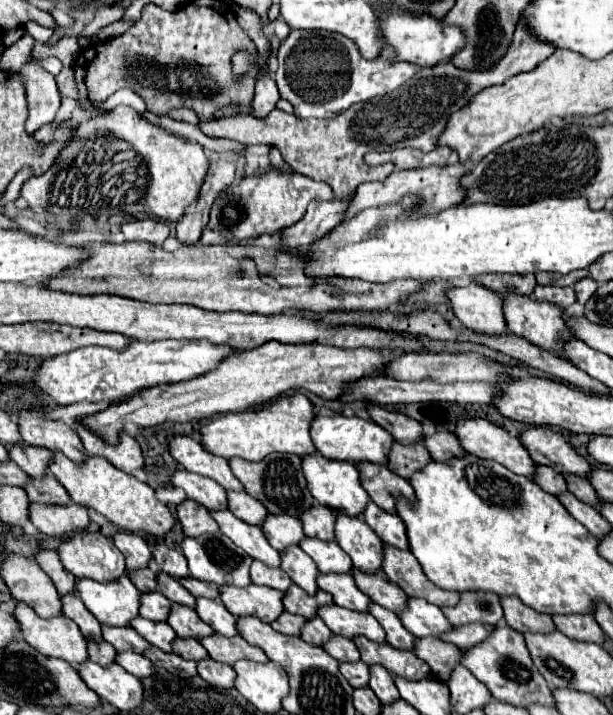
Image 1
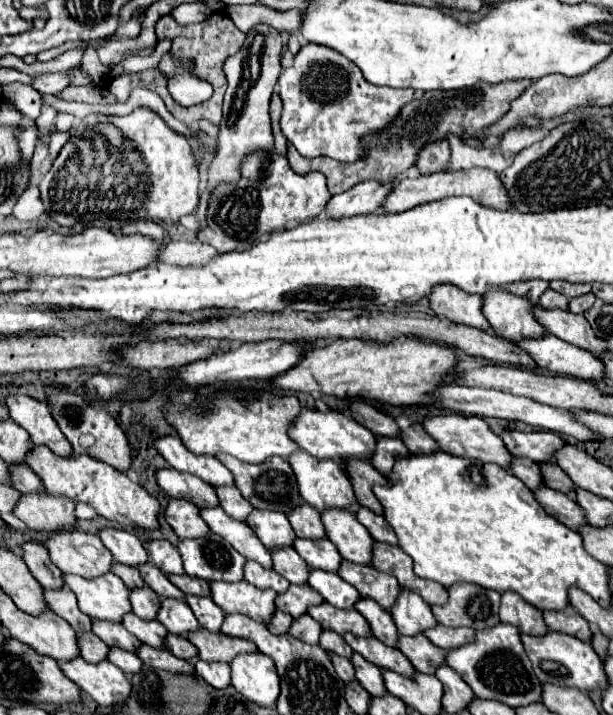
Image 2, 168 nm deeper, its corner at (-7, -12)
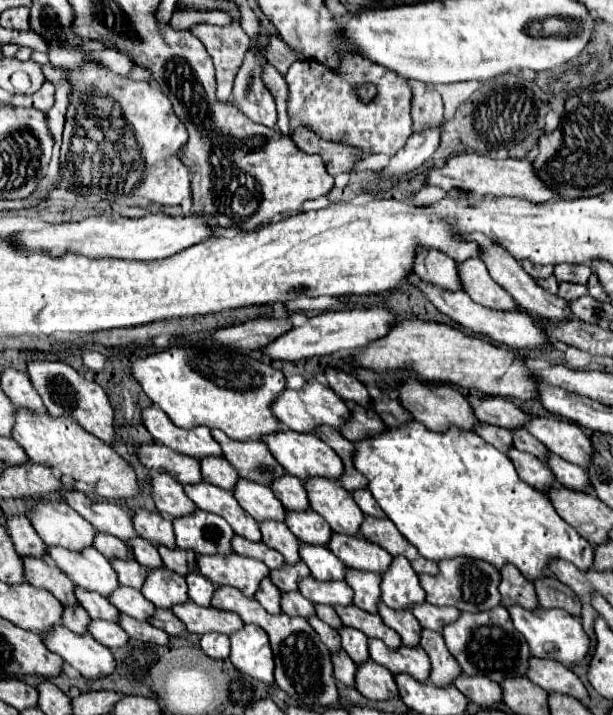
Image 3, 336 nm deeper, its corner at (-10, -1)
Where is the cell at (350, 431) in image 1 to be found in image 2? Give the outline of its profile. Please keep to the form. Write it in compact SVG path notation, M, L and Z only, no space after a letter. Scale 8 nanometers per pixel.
M301 408L299 416L289 426L289 438L299 448L303 448L305 452L313 454L319 460L321 458L343 460L343 458L349 458L349 456L367 458L375 450L375 434L369 432L367 428L363 428L351 416L335 412L335 410L319 412L319 410L313 410L313 408Z

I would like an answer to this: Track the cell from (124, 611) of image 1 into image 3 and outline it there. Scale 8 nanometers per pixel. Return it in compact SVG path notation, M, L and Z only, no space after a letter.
M48 547L48 555L78 587L86 591L96 591L108 597L120 585L112 563L94 547L84 549L82 553L70 553L68 549Z

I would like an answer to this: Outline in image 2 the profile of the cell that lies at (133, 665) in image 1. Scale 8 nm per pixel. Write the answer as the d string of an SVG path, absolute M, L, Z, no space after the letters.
M109 648L107 660L113 662L117 668L121 668L127 674L135 674L143 666L143 662L139 660L139 656L135 652L127 652L127 650L121 650L121 648Z

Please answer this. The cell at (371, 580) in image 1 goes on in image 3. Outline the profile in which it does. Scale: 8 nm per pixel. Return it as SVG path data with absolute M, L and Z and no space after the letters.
M334 533L330 539L328 549L350 569L358 571L370 571L384 575L392 563L390 553L386 553L382 547L366 541L362 535L358 537L342 537Z

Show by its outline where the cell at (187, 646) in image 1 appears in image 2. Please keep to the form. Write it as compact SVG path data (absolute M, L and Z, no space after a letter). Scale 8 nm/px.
M167 634L165 636L165 648L171 650L181 660L189 660L189 658L197 656L197 648L187 638L183 638L183 636L171 636L171 634Z

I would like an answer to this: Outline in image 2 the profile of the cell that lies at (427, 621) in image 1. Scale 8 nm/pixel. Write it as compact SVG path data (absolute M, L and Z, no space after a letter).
M407 588L399 590L397 602L389 608L389 614L397 626L397 632L405 636L415 636L437 626L437 620L425 600L415 592L407 592Z

